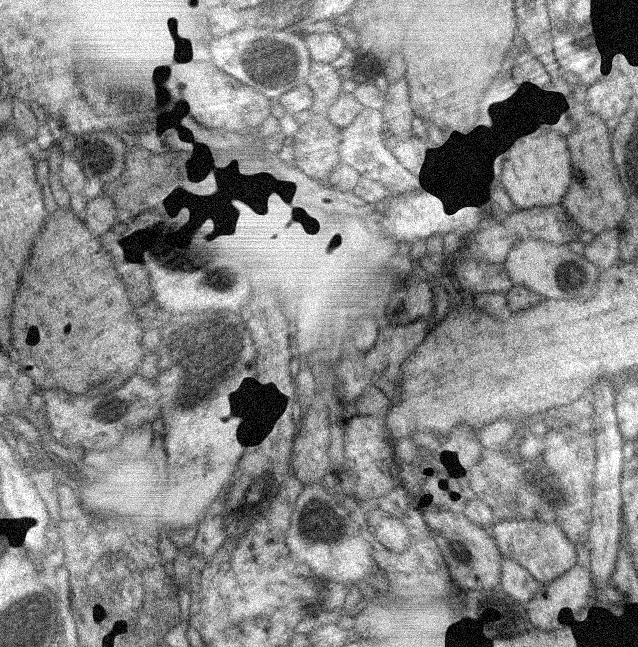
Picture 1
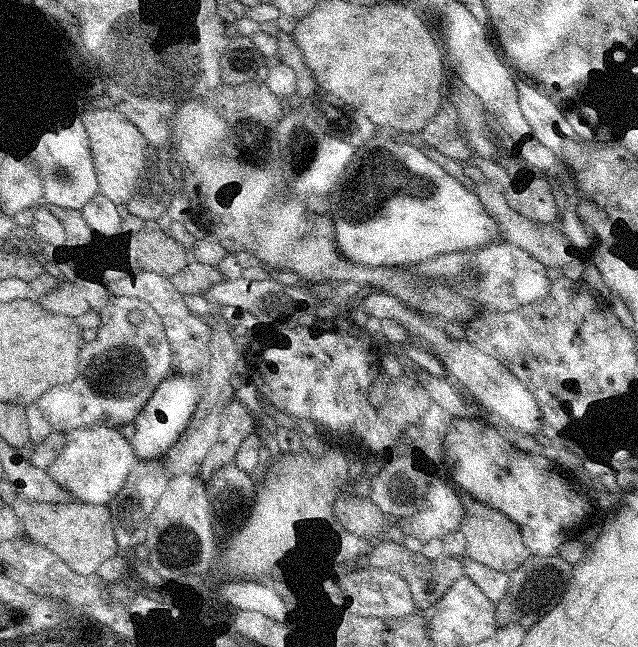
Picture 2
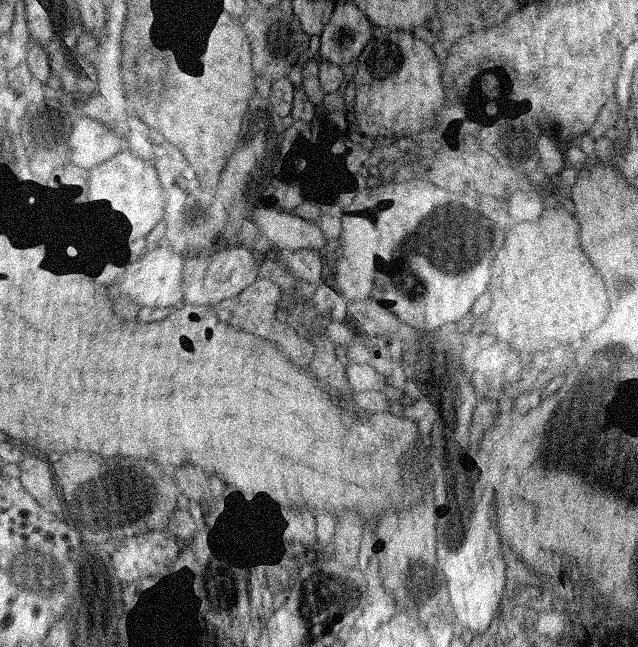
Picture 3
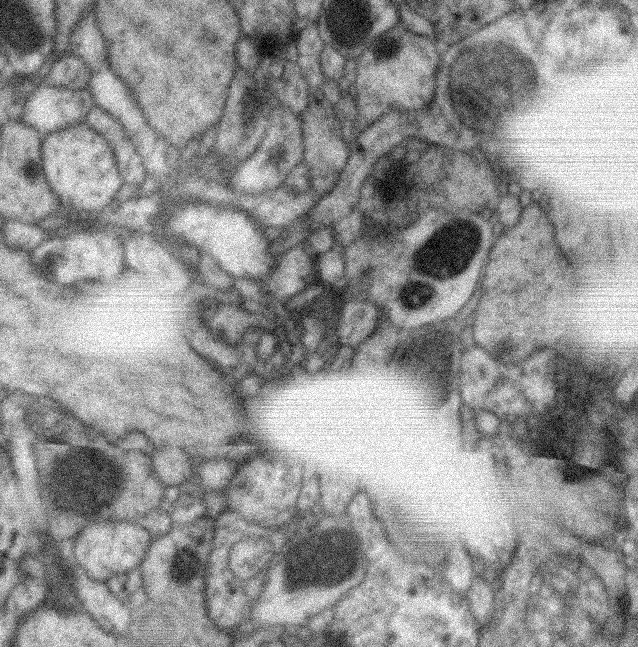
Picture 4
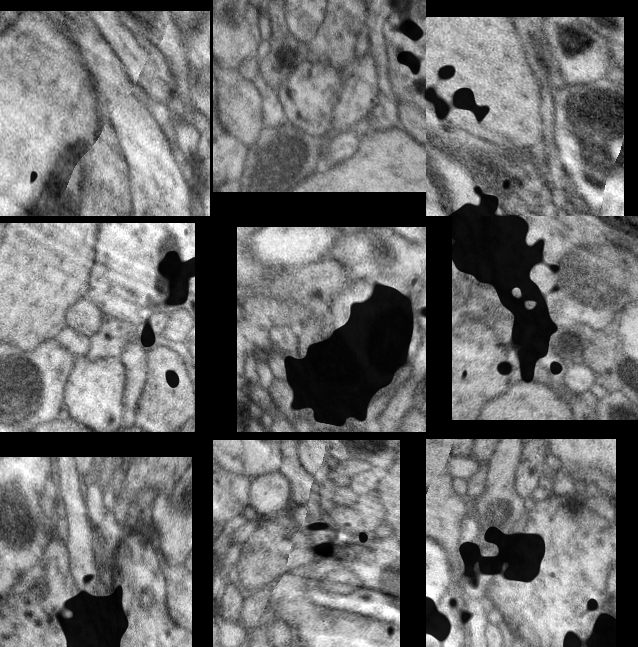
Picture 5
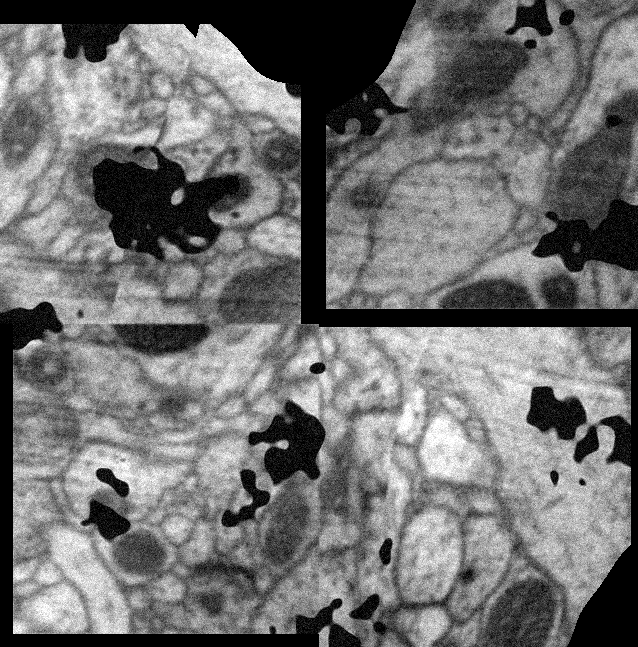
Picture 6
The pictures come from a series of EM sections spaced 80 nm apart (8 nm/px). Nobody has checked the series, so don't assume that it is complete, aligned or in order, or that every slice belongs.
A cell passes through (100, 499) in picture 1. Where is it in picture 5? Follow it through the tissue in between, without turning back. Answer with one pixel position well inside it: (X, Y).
(152, 70)

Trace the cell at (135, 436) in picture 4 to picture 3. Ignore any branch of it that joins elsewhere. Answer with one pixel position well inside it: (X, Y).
(193, 484)

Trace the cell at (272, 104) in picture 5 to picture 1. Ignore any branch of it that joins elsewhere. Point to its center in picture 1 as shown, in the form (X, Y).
(518, 582)

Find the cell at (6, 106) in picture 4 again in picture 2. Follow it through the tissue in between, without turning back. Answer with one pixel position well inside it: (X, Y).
(5, 524)

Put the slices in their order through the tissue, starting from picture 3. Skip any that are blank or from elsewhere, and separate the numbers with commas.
3, 6, 4, 1, 2, 5

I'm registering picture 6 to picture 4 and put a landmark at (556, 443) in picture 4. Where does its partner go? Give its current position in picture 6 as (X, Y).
(486, 72)

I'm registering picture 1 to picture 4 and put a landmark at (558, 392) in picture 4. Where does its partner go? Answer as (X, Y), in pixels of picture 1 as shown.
(47, 429)

